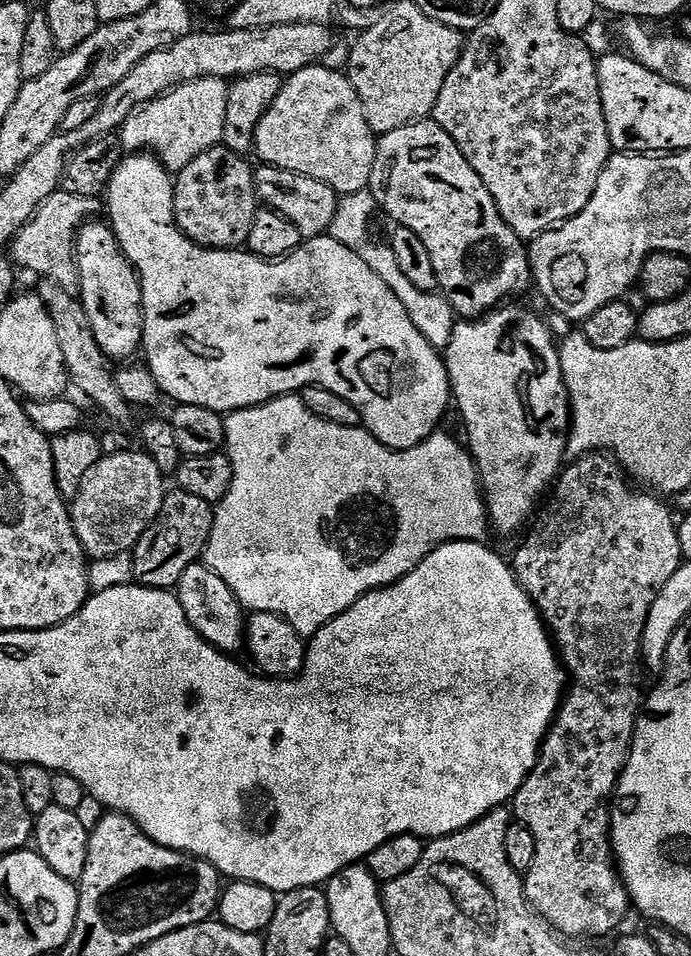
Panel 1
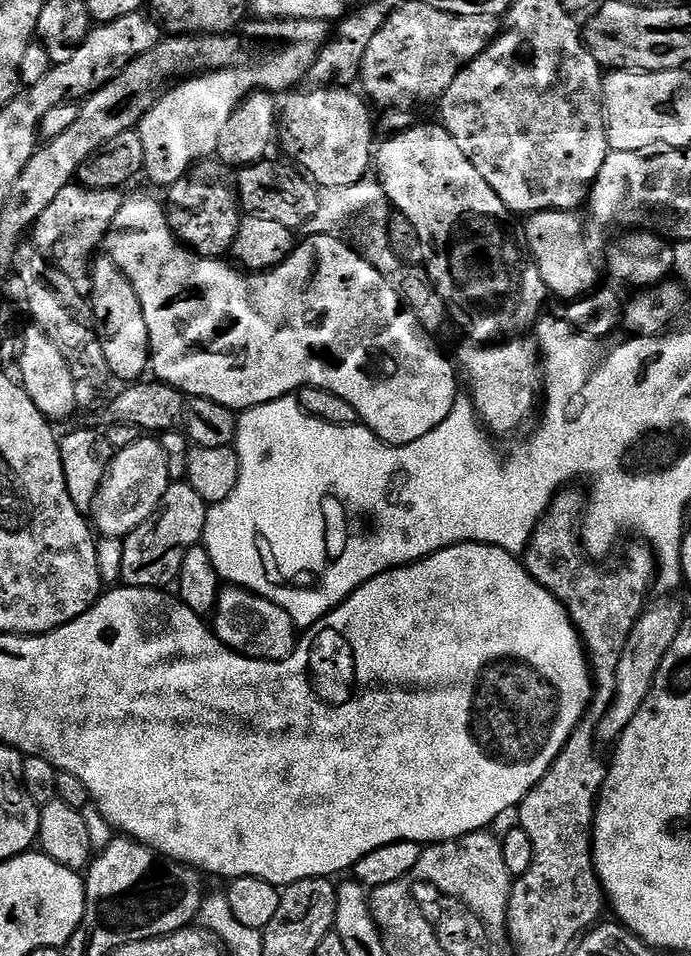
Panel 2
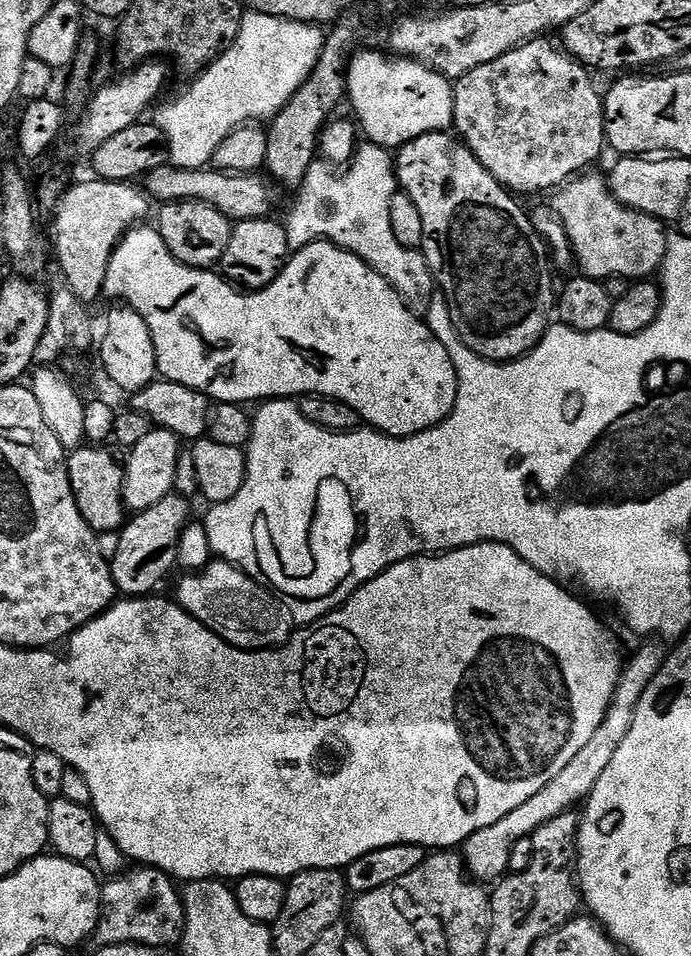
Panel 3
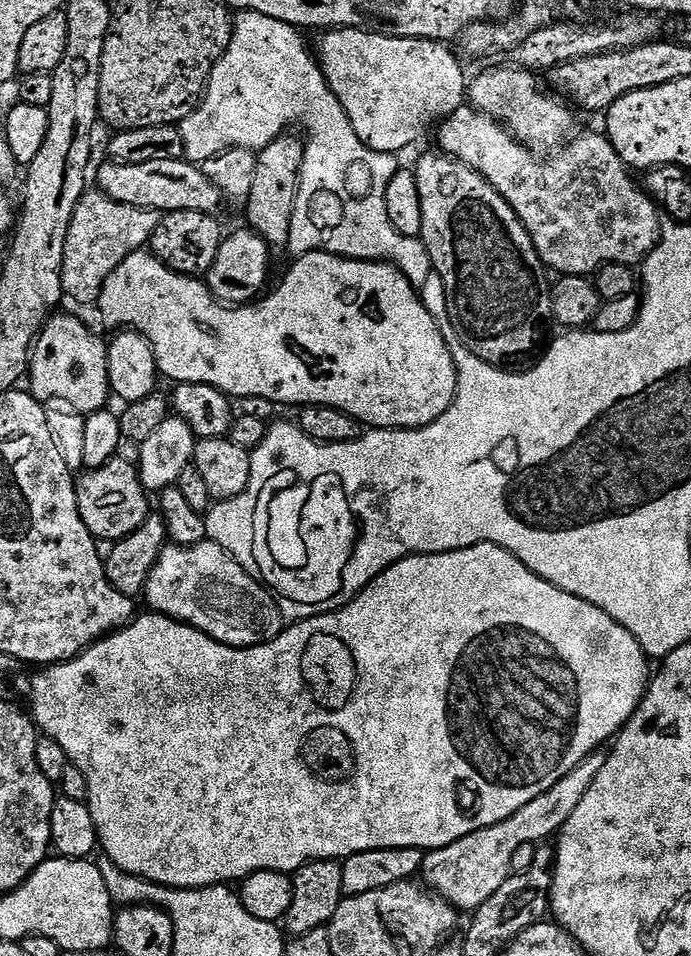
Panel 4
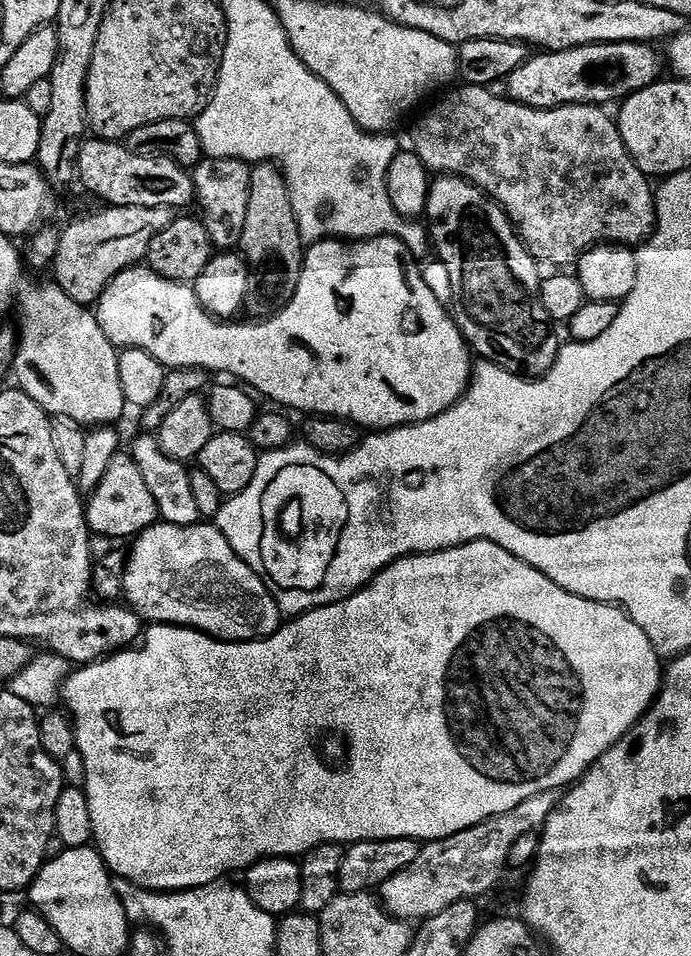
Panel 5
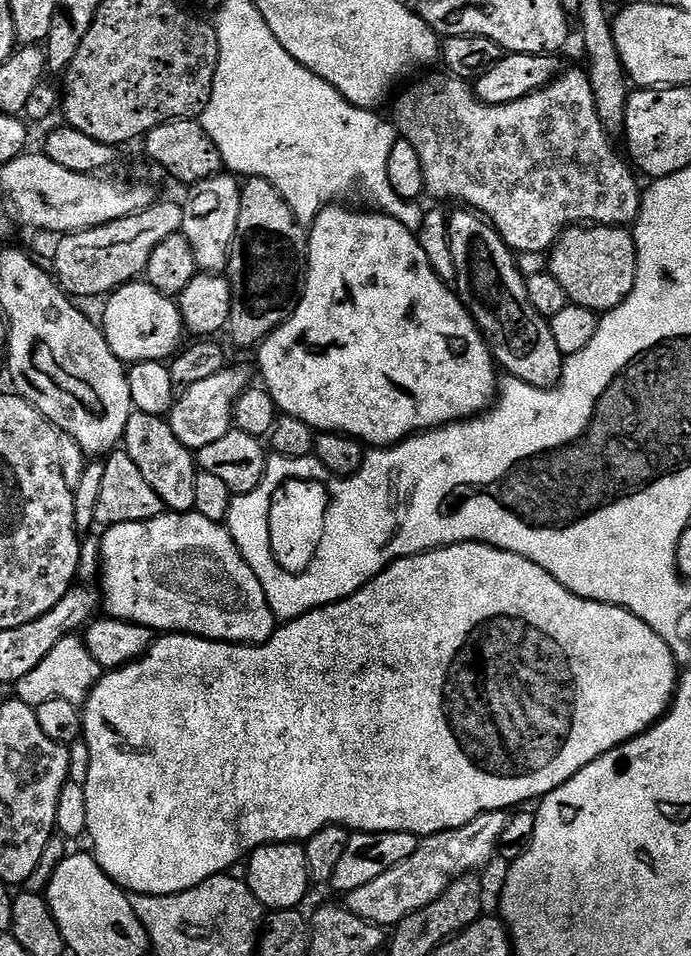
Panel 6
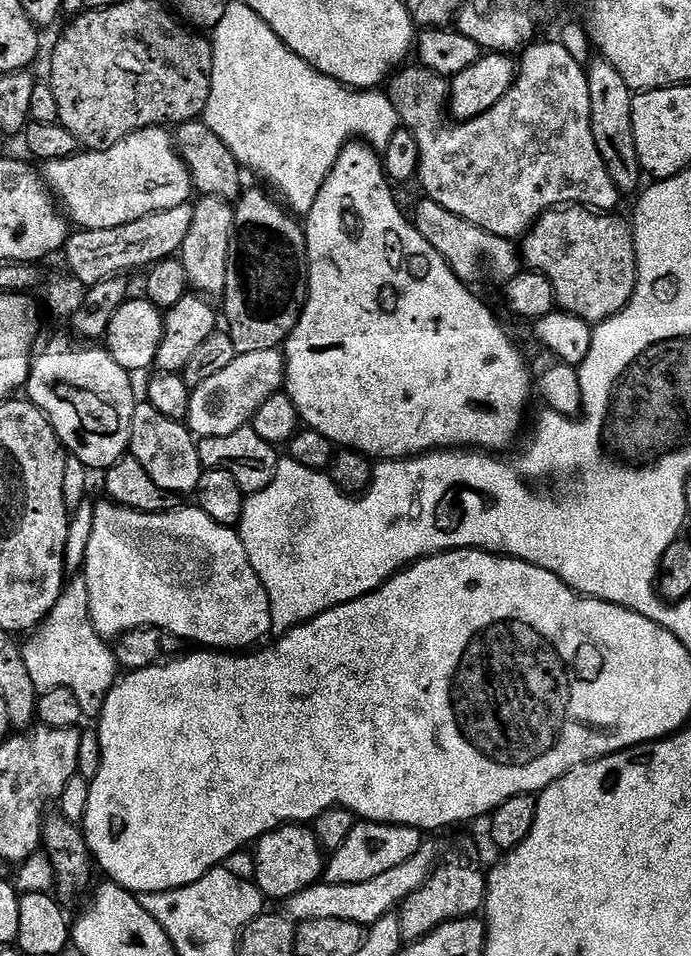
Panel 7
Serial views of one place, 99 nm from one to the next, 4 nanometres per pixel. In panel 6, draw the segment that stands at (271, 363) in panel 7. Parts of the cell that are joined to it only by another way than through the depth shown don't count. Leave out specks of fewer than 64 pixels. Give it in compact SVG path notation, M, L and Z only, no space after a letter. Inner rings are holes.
M225 366L218 374L202 382L194 382L194 386L183 389L172 405L170 415L167 417L169 426L178 437L182 446L199 450L210 446L210 442L218 442L218 438L226 438L226 434L233 431L234 421L232 412L240 395L247 391L254 380L254 372L248 368L232 368Z

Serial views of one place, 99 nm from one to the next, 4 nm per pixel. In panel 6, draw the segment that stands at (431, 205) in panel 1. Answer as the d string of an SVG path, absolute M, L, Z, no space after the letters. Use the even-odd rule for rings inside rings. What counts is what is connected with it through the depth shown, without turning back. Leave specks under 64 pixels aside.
M456 210L447 217L449 249L454 258L454 269L457 278L454 283L454 291L466 306L466 310L472 316L472 321L480 327L480 333L488 343L488 349L492 352L492 358L501 369L508 371L507 375L513 380L521 380L535 388L554 388L564 377L564 361L566 359L561 352L556 335L552 333L551 323L534 306L530 306L530 298L526 294L526 279L519 269L517 253L506 246L506 242L498 234L498 230L492 227L483 216L471 210Z

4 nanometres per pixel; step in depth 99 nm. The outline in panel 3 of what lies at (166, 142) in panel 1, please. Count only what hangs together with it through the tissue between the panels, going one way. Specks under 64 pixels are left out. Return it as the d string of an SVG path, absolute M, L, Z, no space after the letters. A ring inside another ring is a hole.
M245 11L238 38L234 38L232 45L193 79L196 81L189 86L185 96L178 97L173 104L166 105L154 116L154 123L163 130L164 139L168 141L169 161L177 168L208 168L214 150L218 150L220 143L235 128L249 122L271 121L273 116L277 116L288 105L306 78L310 78L322 54L325 35L325 29L314 24L270 18L270 14Z

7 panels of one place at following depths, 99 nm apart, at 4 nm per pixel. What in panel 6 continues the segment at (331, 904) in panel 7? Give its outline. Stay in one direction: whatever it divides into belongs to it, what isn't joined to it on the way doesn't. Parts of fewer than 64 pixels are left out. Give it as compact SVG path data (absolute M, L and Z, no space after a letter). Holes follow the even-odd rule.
M507 811L487 812L461 828L423 837L418 850L414 850L406 862L398 862L394 870L386 870L386 874L374 878L374 882L366 882L366 886L358 886L358 890L347 893L346 907L371 924L400 924L402 918L433 904L459 876L479 873L479 868L486 867L492 856L494 860L502 830L506 830L509 819Z

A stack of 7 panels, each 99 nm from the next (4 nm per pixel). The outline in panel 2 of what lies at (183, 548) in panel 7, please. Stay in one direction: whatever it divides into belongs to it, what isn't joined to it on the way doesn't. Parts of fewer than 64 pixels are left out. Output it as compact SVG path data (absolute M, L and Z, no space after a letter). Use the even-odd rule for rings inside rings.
M225 587L216 602L214 619L216 637L227 648L233 648L244 656L255 660L285 660L296 649L298 629L290 614L286 614L282 606L253 592L247 592L245 588Z

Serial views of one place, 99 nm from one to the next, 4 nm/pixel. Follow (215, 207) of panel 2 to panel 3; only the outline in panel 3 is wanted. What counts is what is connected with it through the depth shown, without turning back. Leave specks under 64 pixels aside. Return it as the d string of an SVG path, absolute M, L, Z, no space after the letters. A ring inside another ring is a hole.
M176 200L173 204L160 204L160 213L156 216L154 227L159 232L162 242L166 242L166 250L174 254L178 263L191 268L212 270L217 267L230 242L233 221L227 220L214 206L203 204L197 200Z

